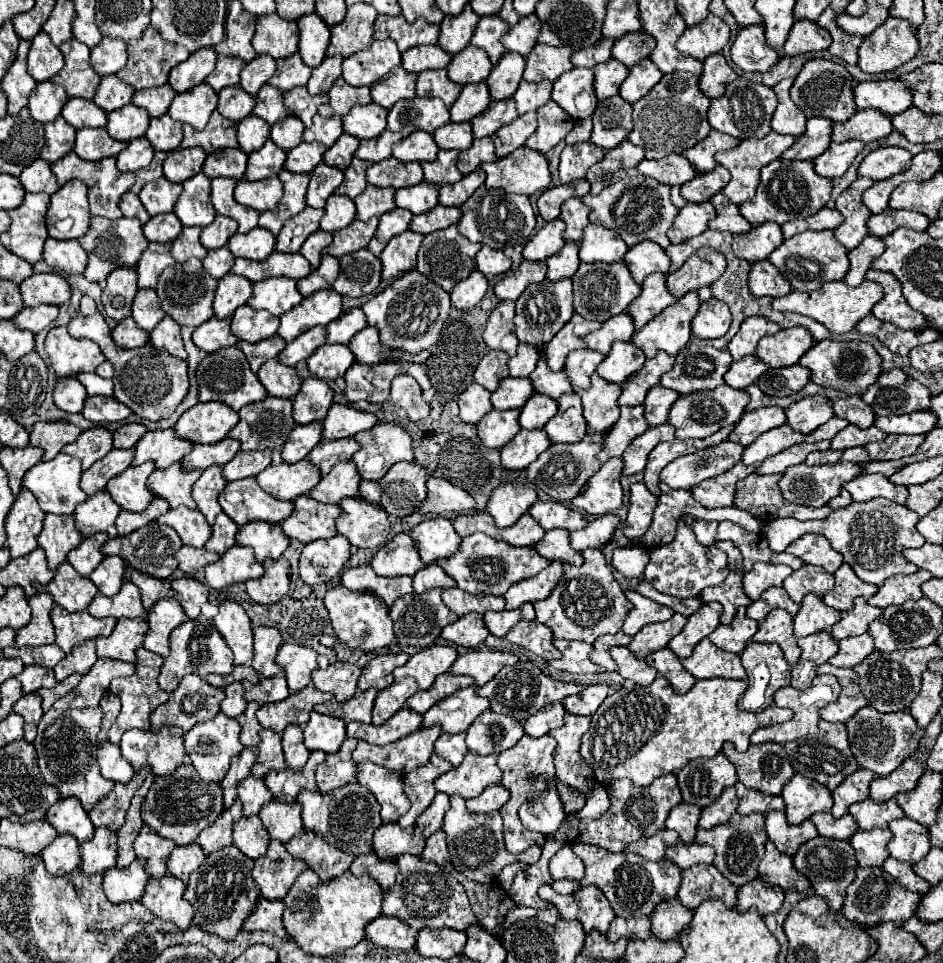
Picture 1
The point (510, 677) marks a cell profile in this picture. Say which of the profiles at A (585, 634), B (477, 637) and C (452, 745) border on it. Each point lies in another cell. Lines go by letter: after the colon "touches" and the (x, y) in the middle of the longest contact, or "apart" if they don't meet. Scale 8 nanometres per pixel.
A: apart
B: apart
C: apart

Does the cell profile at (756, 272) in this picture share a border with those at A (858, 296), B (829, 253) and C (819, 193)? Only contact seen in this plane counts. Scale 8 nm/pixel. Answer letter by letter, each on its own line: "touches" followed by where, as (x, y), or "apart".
A: touches (782, 296)
B: touches (780, 273)
C: apart

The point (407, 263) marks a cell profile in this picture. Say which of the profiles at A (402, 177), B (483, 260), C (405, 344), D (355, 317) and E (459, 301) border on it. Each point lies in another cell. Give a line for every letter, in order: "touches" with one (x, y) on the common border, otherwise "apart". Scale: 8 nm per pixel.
A: apart
B: apart
C: touches (403, 274)
D: apart
E: apart

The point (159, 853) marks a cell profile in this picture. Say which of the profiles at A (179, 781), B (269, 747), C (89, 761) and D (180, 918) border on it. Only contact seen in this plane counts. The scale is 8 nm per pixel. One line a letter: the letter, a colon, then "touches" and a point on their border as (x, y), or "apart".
A: touches (160, 835)
B: apart
C: apart
D: touches (159, 877)

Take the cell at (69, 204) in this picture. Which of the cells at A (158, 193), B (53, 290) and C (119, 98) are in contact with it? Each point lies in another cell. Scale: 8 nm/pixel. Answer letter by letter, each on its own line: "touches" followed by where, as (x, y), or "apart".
A: apart
B: apart
C: apart

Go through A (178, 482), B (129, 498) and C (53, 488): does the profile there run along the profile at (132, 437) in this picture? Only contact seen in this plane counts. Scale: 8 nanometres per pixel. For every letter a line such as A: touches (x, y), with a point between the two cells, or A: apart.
A: apart
B: apart
C: apart

